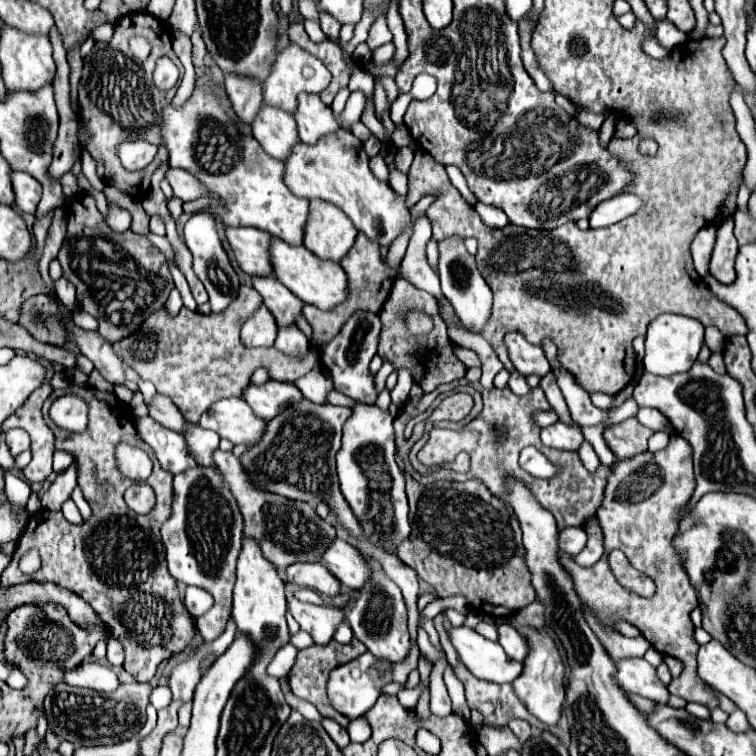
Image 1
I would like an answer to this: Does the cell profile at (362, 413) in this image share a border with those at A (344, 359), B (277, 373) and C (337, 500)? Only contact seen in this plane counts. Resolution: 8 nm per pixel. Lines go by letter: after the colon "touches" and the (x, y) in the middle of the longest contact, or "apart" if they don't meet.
A: touches (365, 403)
B: apart
C: touches (338, 478)

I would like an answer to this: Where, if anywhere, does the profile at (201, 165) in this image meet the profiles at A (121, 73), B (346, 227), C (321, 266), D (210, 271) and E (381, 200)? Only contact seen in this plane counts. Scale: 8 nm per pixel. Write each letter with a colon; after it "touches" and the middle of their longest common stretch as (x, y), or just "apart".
A: touches (161, 133)
B: touches (306, 222)
C: touches (287, 242)
D: touches (207, 210)
E: touches (289, 187)

